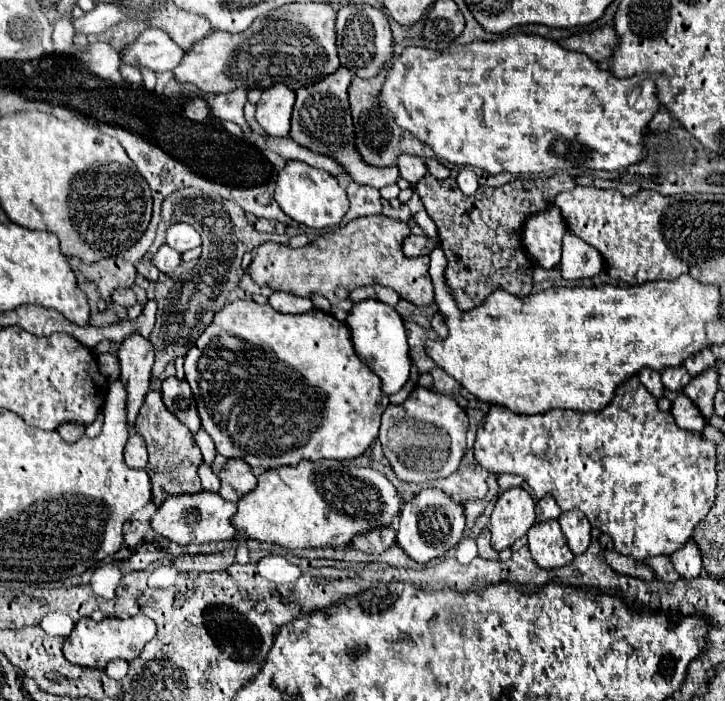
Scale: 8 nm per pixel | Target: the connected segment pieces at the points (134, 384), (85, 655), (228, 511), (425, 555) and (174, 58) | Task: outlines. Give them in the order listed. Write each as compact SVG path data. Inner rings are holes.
M133 334L123 340L119 348L121 360L121 382L127 390L127 426L135 424L139 408L145 400L151 382L151 366L153 366L153 348L151 342L139 334Z
M143 614L131 616L131 618L103 618L95 622L93 618L81 618L73 632L65 638L63 644L63 656L77 666L87 666L87 668L105 668L107 662L121 658L121 660L135 660L143 646L155 636L157 628L155 622Z
M197 492L195 496L171 496L167 498L151 518L155 532L177 544L201 544L219 540L237 540L239 530L233 526L231 518L237 512L237 504L223 500L219 494Z
M425 488L411 502L405 502L403 512L399 516L397 544L405 550L405 554L411 560L425 564L433 558L445 556L451 548L455 548L457 542L463 538L463 528L465 508L461 504L453 504L445 492L437 488Z
M143 30L135 42L129 42L127 48L119 52L121 64L151 68L153 72L173 70L175 64L183 58L177 44L163 30Z

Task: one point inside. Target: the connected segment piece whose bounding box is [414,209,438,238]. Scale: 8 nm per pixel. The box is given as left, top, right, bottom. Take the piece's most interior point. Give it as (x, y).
(422, 219)

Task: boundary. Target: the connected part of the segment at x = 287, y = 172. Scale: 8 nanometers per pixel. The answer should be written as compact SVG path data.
M287 162L287 166L279 172L279 180L275 188L275 202L295 222L305 224L309 228L317 228L317 230L339 224L345 212L349 210L347 194L339 186L339 182L329 172L311 168L305 162Z

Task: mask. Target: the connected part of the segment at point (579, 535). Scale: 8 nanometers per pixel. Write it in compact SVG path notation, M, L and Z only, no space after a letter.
M563 512L559 516L559 524L563 528L563 534L567 538L567 544L573 554L583 554L589 548L591 542L591 524L585 518L583 512Z

